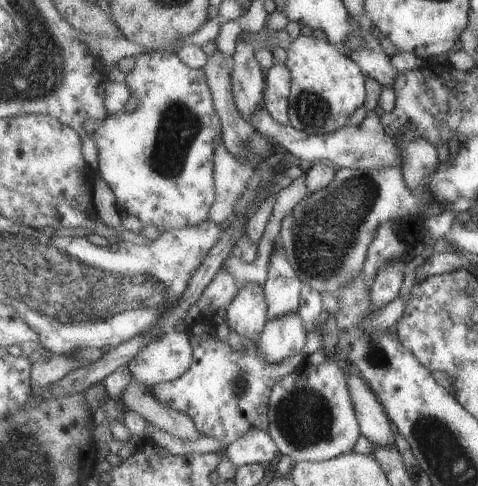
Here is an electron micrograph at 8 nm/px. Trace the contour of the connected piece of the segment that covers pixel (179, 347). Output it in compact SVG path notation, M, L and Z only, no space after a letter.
M185 332L155 336L129 364L135 380L153 388L175 381L191 368L194 358L194 338Z

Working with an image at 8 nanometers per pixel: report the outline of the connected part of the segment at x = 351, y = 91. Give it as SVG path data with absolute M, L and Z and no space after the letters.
M298 36L289 46L286 62L291 70L289 114L291 125L309 135L333 133L348 125L350 117L367 101L367 77L361 66L327 39Z

